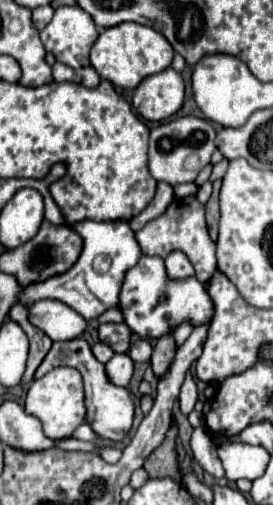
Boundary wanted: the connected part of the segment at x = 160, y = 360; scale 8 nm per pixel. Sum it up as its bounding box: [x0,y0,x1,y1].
[151,334,175,378]

